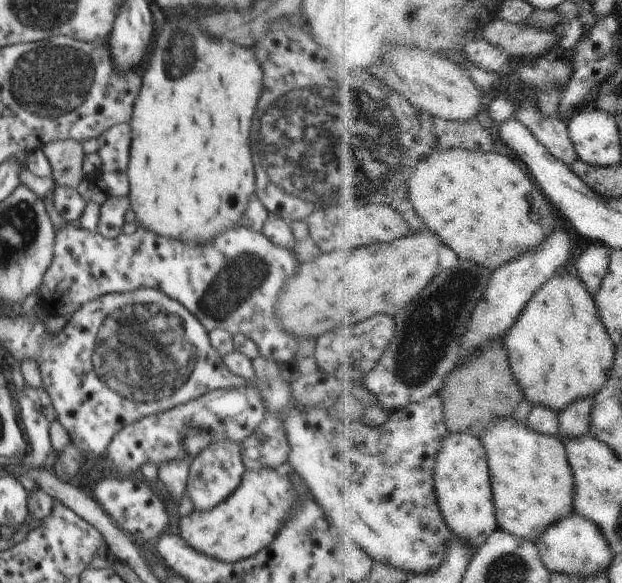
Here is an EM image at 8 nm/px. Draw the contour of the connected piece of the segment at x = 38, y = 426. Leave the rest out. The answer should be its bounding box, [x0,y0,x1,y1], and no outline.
[17,385,57,468]

